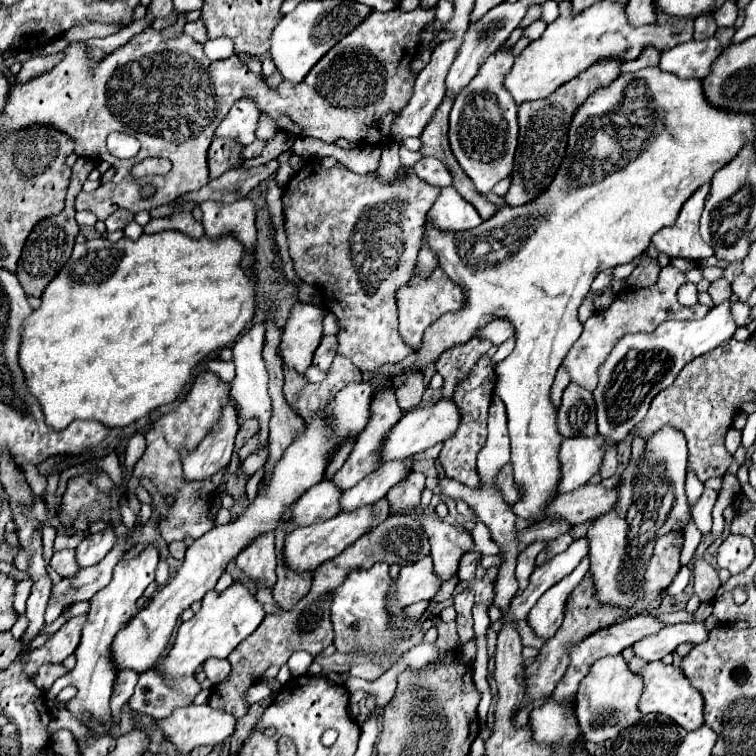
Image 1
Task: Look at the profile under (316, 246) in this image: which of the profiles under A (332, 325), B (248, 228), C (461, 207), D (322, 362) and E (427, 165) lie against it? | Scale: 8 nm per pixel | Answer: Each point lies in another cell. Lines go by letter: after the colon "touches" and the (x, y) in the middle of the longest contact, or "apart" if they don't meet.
A: touches (336, 319)
B: apart
C: touches (432, 204)
D: touches (338, 343)
E: touches (424, 180)

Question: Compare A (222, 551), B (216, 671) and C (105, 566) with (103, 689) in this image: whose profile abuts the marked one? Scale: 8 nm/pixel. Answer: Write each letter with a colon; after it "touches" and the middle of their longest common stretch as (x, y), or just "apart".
A: touches (114, 636)
B: apart
C: touches (110, 580)

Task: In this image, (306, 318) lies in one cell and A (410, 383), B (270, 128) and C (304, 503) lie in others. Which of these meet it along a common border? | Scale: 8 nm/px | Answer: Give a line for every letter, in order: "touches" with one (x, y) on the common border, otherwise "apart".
A: apart
B: apart
C: apart

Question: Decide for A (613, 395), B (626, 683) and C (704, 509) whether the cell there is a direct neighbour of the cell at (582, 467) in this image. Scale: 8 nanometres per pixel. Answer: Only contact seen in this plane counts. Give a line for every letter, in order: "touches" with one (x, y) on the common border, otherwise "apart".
A: touches (607, 436)
B: apart
C: apart

